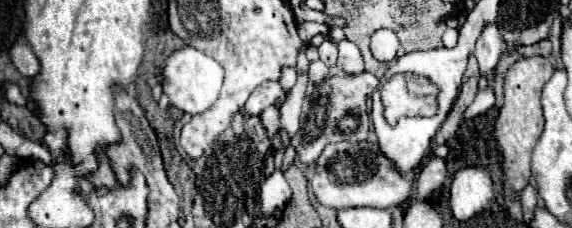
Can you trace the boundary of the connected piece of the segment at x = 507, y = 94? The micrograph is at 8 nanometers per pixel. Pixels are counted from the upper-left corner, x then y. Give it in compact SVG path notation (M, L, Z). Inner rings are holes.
M523 57L515 61L505 73L503 85L503 105L495 123L497 149L503 153L505 179L513 191L521 191L531 179L531 151L543 131L543 111L541 111L541 89L551 79L553 67L545 57Z

